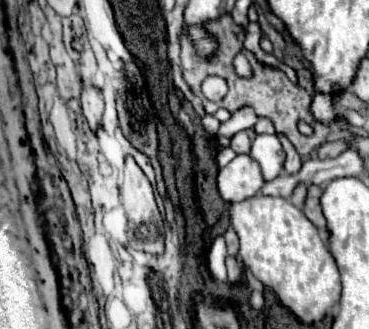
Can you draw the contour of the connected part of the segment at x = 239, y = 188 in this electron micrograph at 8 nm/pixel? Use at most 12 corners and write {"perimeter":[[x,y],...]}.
{"perimeter":[[237,155],[217,175],[227,203],[257,195],[261,169],[249,155]]}

